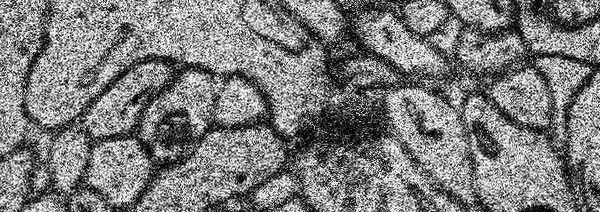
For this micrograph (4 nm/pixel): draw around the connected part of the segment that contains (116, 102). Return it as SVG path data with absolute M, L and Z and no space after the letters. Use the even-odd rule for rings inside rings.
M146 59L146 63L134 63L130 71L122 71L122 75L118 75L118 79L114 79L114 83L110 83L110 87L106 87L106 91L102 91L102 95L98 95L90 107L86 107L82 118L86 135L97 142L135 134L142 119L142 111L146 111L146 103L150 103L158 91L165 89L173 76L173 66L158 59Z

